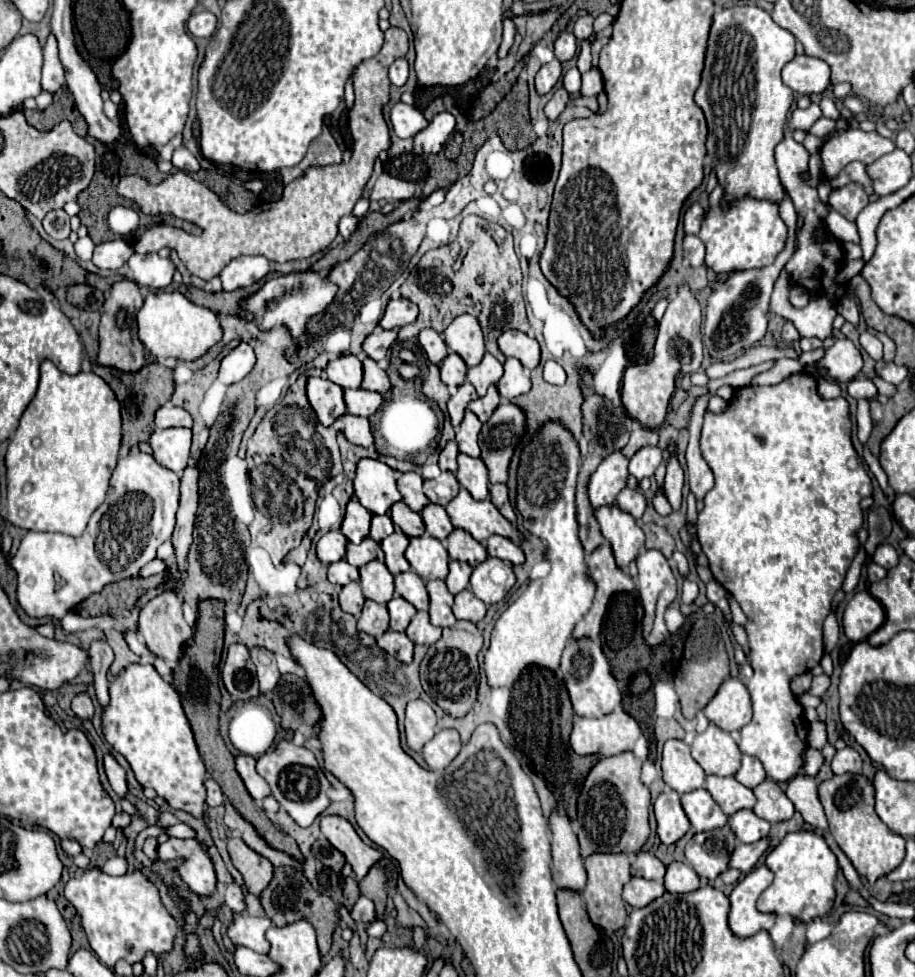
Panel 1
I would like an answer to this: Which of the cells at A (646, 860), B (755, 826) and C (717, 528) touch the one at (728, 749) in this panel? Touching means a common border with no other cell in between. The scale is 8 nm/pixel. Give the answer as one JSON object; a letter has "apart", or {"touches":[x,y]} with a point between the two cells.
{"A":"apart","B":"apart","C":{"touches":[738,746]}}

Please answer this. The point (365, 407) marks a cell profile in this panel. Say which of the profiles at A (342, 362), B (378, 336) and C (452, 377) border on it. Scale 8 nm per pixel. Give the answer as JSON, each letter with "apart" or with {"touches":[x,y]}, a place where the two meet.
{"A":{"touches":[352,388]},"B":"apart","C":"apart"}

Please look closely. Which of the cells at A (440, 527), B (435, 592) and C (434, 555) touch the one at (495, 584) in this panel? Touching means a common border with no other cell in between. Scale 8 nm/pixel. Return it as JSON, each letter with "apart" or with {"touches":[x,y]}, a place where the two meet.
{"A":"apart","B":"apart","C":"apart"}

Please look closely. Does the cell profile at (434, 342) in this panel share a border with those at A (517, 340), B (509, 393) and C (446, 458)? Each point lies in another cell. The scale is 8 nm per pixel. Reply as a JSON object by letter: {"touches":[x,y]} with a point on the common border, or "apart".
{"A":"apart","B":"apart","C":"apart"}

